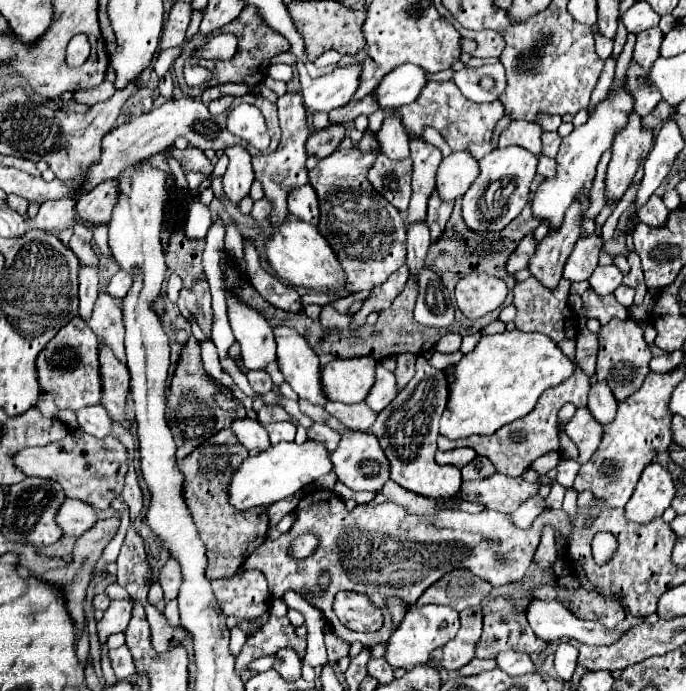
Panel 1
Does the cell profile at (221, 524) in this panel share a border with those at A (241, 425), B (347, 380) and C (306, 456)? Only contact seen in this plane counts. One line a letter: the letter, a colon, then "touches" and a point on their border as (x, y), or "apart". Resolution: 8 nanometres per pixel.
A: touches (238, 440)
B: apart
C: touches (229, 498)

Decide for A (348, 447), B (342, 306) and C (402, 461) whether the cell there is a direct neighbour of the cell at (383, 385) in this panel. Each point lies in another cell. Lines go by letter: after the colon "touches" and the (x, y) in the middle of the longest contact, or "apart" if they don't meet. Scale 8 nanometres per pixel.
A: apart
B: apart
C: touches (390, 402)

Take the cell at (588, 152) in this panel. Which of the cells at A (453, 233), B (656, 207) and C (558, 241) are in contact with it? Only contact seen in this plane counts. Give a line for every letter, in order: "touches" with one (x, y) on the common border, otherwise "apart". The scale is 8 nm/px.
A: touches (531, 210)
B: apart
C: touches (563, 216)

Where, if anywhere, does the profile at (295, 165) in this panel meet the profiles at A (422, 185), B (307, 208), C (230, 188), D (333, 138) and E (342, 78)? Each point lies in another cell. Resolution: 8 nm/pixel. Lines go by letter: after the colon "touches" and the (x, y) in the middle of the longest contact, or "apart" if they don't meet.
A: apart
B: touches (288, 195)
C: touches (252, 168)
D: touches (305, 145)
E: touches (303, 102)

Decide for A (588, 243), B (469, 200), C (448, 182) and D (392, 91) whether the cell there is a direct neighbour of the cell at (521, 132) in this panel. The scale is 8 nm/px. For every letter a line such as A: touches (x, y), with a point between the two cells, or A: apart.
A: apart
B: touches (520, 146)
C: apart
D: apart

